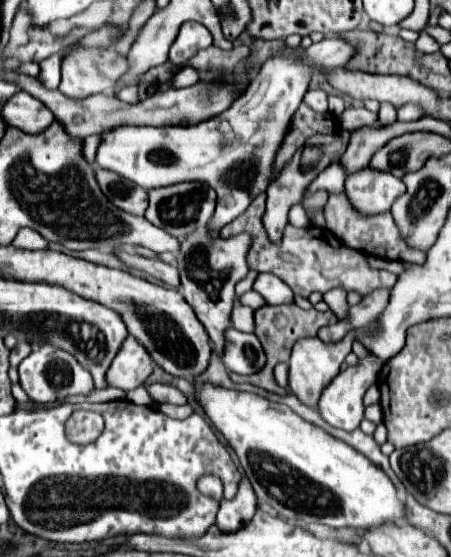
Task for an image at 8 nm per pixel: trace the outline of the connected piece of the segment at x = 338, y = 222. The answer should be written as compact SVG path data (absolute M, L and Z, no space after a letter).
M329 193L329 199L323 207L325 213L325 227L343 243L349 245L351 249L357 251L365 251L369 255L375 257L383 257L383 259L393 259L393 261L411 261L411 263L423 263L425 261L425 253L407 247L407 243L403 241L403 237L399 235L391 213L379 213L375 217L361 217L361 213L357 213L353 209L353 205L349 205L349 199L343 193Z

